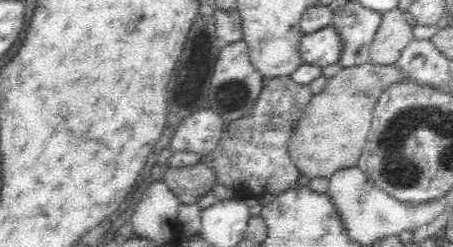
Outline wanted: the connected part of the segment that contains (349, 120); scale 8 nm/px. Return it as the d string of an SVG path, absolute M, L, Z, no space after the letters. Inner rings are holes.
M371 63L361 66L356 66L353 68L344 68L343 71L341 71L336 77L329 78L327 81L327 85L325 85L325 89L321 91L320 94L315 94L313 96L313 100L311 101L311 104L305 109L305 112L303 113L303 116L301 117L300 122L297 123L297 126L293 130L293 133L291 134L291 137L289 137L288 141L288 154L290 155L290 158L293 160L293 163L297 166L297 169L300 171L301 174L305 175L307 179L330 179L336 171L339 171L341 169L349 169L349 167L355 167L357 165L357 162L359 161L359 157L361 153L363 153L363 149L365 149L365 145L367 143L368 139L368 133L370 130L370 124L372 121L372 107L378 97L380 96L383 91L386 91L390 86L393 86L396 82L412 82L417 80L412 80L408 75L406 75L406 72L394 65L389 66L375 66Z

